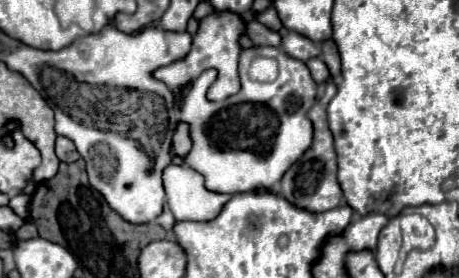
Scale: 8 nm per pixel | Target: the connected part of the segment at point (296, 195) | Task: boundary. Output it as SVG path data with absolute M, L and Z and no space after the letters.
M329 83L325 89L325 95L317 99L317 103L309 109L309 119L313 123L315 129L315 137L313 137L313 145L309 147L309 151L305 151L305 155L283 175L281 183L279 183L279 193L291 201L297 207L305 207L309 211L329 211L335 209L337 205L341 205L343 201L343 191L339 187L337 181L337 155L335 155L335 147L333 147L333 133L329 131L327 125L327 105L333 99L333 95L337 93L335 83Z

